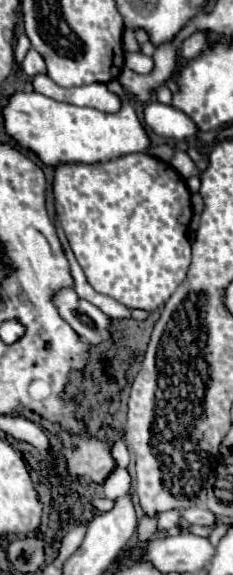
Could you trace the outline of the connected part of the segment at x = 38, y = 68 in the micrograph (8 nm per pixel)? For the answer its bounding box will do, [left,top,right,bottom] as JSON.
[21,48,47,78]

